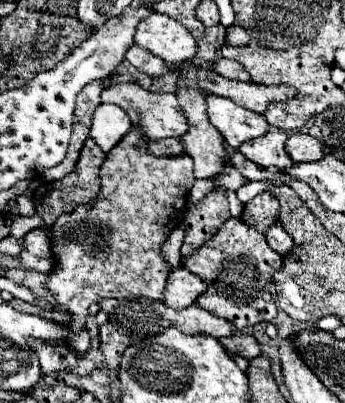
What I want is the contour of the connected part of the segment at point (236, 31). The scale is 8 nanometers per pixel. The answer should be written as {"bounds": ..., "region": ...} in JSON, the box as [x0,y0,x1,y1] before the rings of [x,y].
{"bounds":[226,26,248,44],"region":[[[238,26],[226,28],[226,38],[228,38],[232,44],[246,44],[246,42],[248,42],[248,34],[246,34],[242,28],[238,28]]]}

